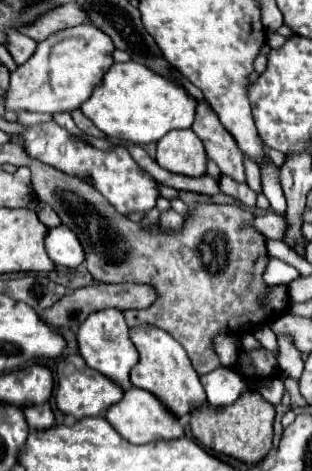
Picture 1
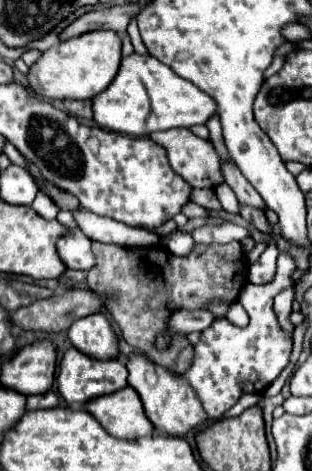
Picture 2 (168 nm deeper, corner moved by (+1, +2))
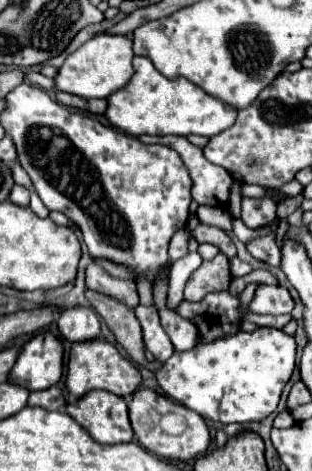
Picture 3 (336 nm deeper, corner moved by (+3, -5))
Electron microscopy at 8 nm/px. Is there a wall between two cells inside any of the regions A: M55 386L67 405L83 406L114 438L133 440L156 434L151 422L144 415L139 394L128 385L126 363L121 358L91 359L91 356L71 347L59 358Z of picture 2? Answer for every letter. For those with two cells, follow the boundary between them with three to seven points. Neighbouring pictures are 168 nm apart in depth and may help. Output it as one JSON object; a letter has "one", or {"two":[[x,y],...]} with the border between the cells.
{"A":{"two":[[127,385],[110,394],[97,395],[82,405]]}}

